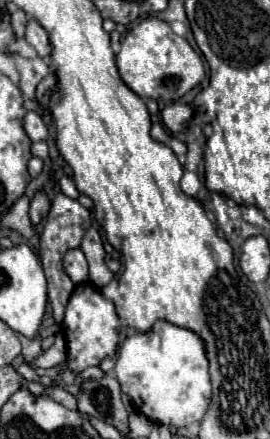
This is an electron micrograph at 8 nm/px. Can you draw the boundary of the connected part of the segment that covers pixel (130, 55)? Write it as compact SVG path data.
M145 18L133 26L123 38L121 52L115 60L121 80L137 96L159 102L177 102L205 78L205 68L199 54L185 38L177 36L171 26L159 18Z

